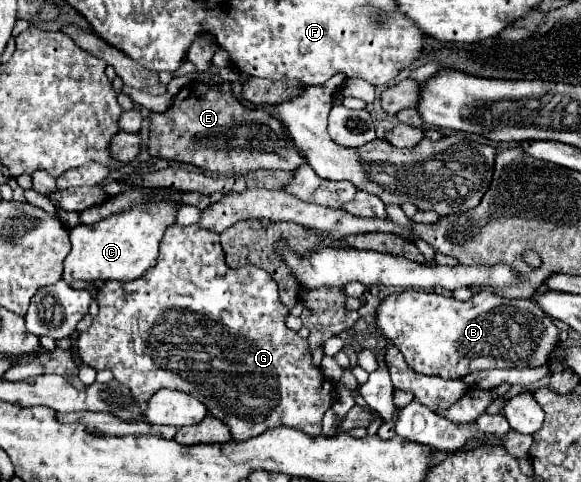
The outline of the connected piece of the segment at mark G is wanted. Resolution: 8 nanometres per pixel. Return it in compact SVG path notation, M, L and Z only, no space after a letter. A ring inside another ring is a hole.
M170 225L164 231L162 243L160 243L160 255L158 255L158 263L154 267L150 267L150 271L146 271L144 275L140 275L134 281L128 283L114 283L114 281L106 281L100 283L100 291L98 291L98 315L92 321L90 329L80 333L78 337L78 353L82 357L82 361L94 369L110 369L114 373L114 379L118 379L118 383L130 387L130 395L132 399L146 403L158 389L166 387L166 389L174 389L174 391L182 391L188 393L192 397L196 397L198 401L202 401L206 405L206 409L210 411L210 415L218 417L222 423L226 423L232 431L232 439L234 441L246 441L250 437L260 435L262 431L270 429L270 427L278 427L278 425L286 425L286 427L294 427L300 429L308 435L320 435L322 433L322 415L324 411L332 405L334 397L334 385L332 381L328 381L322 371L318 367L312 365L312 355L308 353L308 345L306 339L302 339L296 331L286 327L286 317L290 315L290 309L284 307L284 303L280 301L278 295L278 285L274 283L272 275L268 271L262 271L260 267L252 267L252 265L244 265L244 267L236 267L230 269L224 263L224 253L220 247L220 237L212 231L204 231L196 225L190 227L178 227L178 225Z

